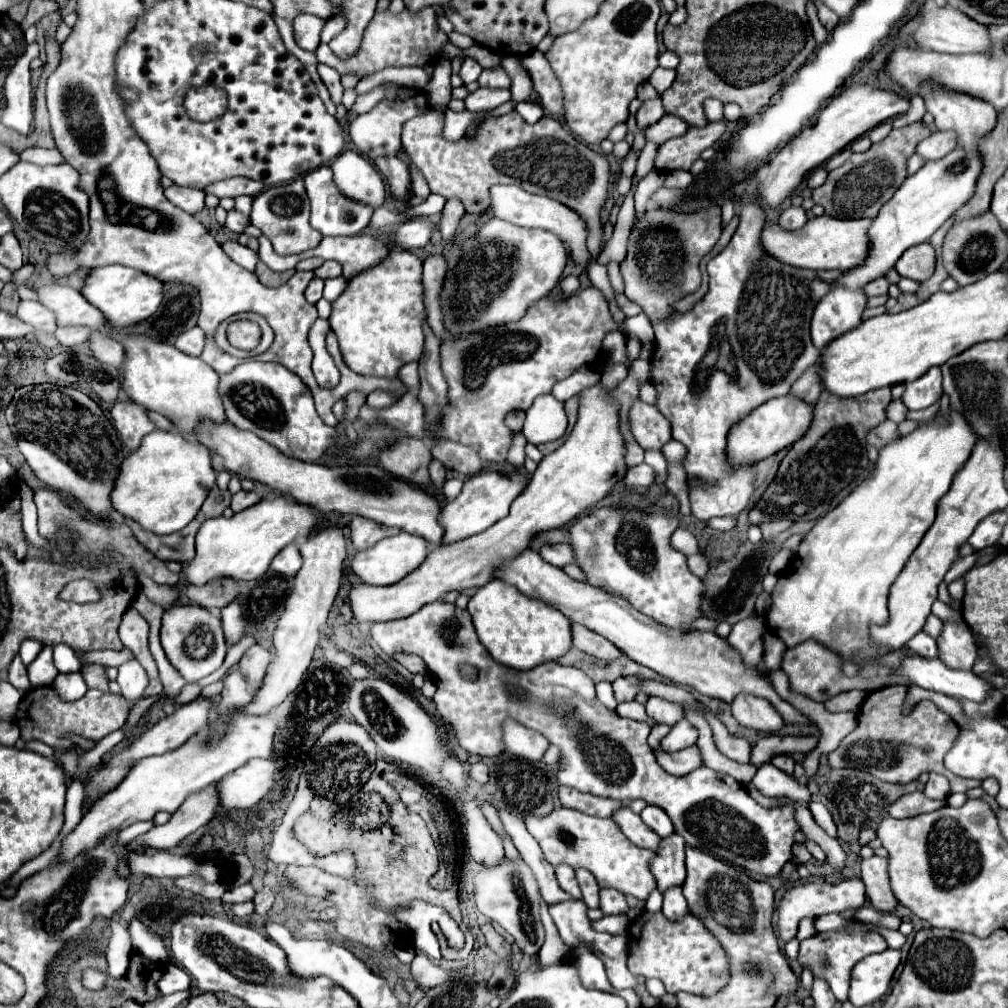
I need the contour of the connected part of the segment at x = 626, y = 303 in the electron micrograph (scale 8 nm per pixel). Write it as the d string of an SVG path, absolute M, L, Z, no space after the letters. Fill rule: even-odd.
M615 294L615 298L617 298L617 306L625 312L625 316L637 316L637 314L643 312L635 302L627 300L623 294Z

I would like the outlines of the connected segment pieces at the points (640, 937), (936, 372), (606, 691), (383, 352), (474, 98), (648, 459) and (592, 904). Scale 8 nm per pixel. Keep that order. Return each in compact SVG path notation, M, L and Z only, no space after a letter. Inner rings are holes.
M641 912L629 926L629 970L633 974L641 974L643 978L659 978L667 992L691 992L691 994L715 994L719 992L729 978L727 956L721 950L719 942L715 940L701 920L693 914L687 914L681 922L669 922L661 912ZM695 988L707 988L695 990Z
M935 366L921 378L905 384L905 392L901 396L907 410L923 410L941 398L941 370Z
M599 682L595 684L597 699L601 701L602 704L605 704L609 710L615 710L617 702L614 697L614 692L612 685L609 682Z
M391 248L377 266L353 276L345 292L333 302L329 324L337 334L345 364L353 372L395 378L403 364L419 360L423 350L421 322L425 318L421 272L419 256Z
M479 88L475 92L471 92L465 98L465 106L469 112L489 112L497 106L501 106L503 102L511 100L511 92L509 90L489 90L489 88Z
M646 450L644 455L644 462L651 466L657 472L657 482L663 484L663 480L667 477L667 461L660 451Z
M575 870L575 876L583 892L583 902L589 908L597 908L599 906L599 884L593 878L593 874L589 874L589 870Z

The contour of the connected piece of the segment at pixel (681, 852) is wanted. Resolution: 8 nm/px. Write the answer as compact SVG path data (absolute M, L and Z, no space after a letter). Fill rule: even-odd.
M673 834L661 842L657 856L651 860L651 872L657 880L657 890L665 892L681 886L685 880L685 840Z

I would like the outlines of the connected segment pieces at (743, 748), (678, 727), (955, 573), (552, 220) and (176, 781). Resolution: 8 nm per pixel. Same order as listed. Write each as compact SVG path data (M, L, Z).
M703 706L703 712L705 712L705 718L707 722L711 724L713 728L713 738L715 738L715 746L719 748L721 754L725 754L727 758L735 760L735 762L741 762L741 764L747 764L749 758L751 758L751 746L745 738L739 738L739 736L733 736L727 732L727 728L717 720L715 714L711 714L705 706Z
M683 718L679 720L671 732L661 740L661 750L663 752L677 752L681 748L693 746L697 742L697 730Z
M971 554L971 556L965 556L965 558L959 558L955 564L953 564L953 568L945 574L945 582L949 584L949 582L953 582L955 578L959 578L959 576L963 576L973 564L975 564L975 560L977 560L977 554Z
M491 186L491 210L495 218L501 218L505 222L517 224L519 222L527 222L527 226L531 228L545 228L553 234L557 234L565 244L569 244L571 248L571 258L575 262L585 262L589 258L587 246L585 246L585 238L587 238L587 228L585 222L567 206L563 206L557 200L551 200L547 196L533 196L529 192L525 192L521 186Z
M233 716L231 730L213 748L207 748L201 738L195 736L177 750L143 758L113 792L105 794L87 810L87 814L83 814L83 820L75 826L75 830L63 838L59 854L51 866L57 862L73 860L77 854L99 846L105 838L117 836L121 830L135 822L151 820L159 810L175 812L189 794L221 780L227 772L243 766L249 758L269 758L273 754L275 730L277 722L271 716Z

